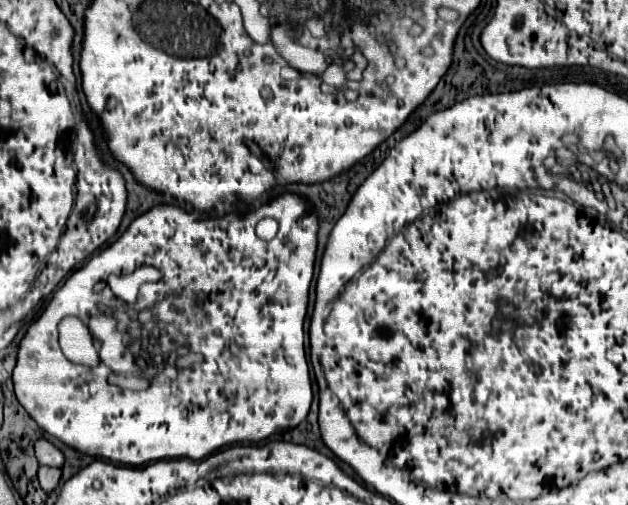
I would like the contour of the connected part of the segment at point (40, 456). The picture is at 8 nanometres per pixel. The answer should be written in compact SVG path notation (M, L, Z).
M43 437L35 441L35 455L41 465L47 465L47 467L61 467L63 465L63 453Z

